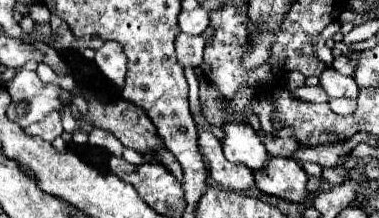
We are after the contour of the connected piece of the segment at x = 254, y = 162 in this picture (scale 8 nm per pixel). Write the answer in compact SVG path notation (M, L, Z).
M231 121L231 123L223 125L221 129L225 133L223 151L229 161L243 163L253 171L261 169L267 163L269 153L265 151L261 139L257 137L255 129L249 123Z

